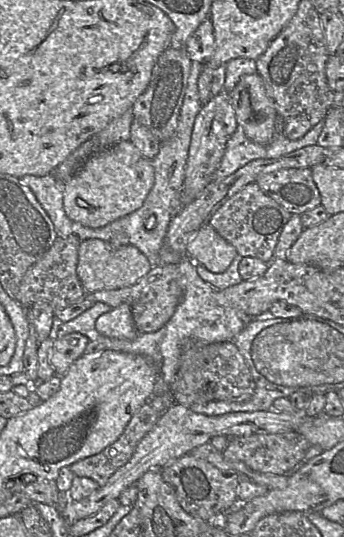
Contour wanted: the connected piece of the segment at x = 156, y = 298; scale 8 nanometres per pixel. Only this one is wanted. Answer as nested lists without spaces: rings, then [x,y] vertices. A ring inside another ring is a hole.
[[[178,264],[154,266],[146,275],[135,284],[119,288],[106,289],[87,293],[93,301],[106,303],[112,308],[123,303],[130,305],[134,323],[140,333],[151,333],[161,329],[173,316],[184,293],[184,278]]]

